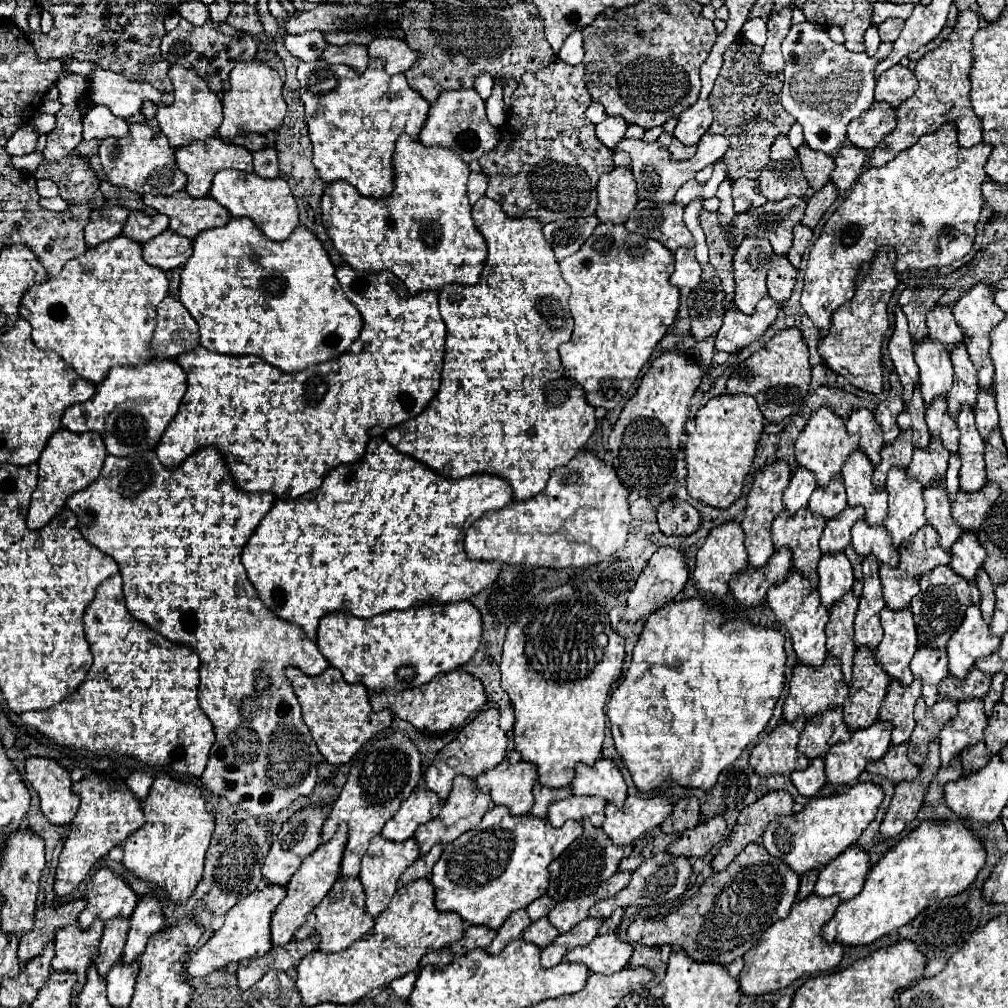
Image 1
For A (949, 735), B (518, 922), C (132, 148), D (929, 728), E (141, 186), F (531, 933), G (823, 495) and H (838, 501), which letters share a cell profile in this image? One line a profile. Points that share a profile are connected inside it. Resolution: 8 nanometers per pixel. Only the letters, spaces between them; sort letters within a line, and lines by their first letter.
A
B
C E
D
F
G H

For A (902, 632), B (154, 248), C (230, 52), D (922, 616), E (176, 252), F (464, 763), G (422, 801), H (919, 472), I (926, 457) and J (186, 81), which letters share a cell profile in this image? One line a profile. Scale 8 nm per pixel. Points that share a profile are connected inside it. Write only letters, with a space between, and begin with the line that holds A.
A
B E
C
D
F
G
H I
J

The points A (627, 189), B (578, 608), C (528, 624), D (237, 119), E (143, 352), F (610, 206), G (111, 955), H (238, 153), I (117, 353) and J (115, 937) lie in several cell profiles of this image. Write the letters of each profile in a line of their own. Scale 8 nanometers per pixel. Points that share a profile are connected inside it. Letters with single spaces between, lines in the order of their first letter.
A F
B C
D
E I
G J
H

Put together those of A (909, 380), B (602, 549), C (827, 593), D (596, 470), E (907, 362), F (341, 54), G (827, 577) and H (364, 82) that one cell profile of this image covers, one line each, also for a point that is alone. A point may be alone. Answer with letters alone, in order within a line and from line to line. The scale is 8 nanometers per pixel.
A E
B D
C G
F
H

